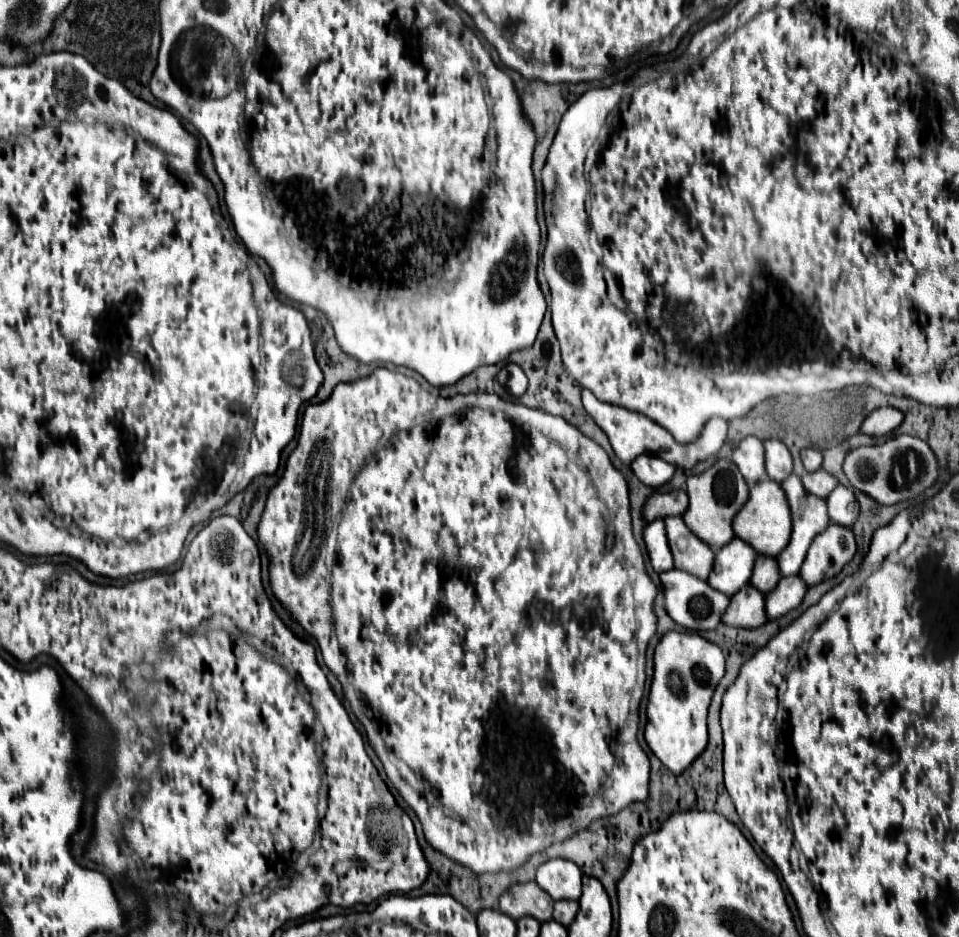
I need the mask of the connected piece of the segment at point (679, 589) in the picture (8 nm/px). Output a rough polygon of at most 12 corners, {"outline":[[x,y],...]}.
{"outline":[[679,569],[659,575],[665,611],[691,631],[715,629],[729,597]]}

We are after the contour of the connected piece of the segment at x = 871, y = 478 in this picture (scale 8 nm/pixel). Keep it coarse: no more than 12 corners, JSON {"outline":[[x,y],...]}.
{"outline":[[925,441],[849,451],[843,473],[879,505],[921,495],[939,475]]}

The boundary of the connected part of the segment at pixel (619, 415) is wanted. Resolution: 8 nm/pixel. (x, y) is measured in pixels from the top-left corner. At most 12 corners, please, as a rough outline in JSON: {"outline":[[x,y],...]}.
{"outline":[[583,389],[585,411],[629,465],[647,453],[691,469],[713,457],[727,421],[711,419],[693,443],[641,413]]}

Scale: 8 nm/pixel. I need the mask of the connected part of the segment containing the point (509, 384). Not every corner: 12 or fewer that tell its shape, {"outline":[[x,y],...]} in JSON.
{"outline":[[515,363],[499,371],[497,381],[515,397],[527,391],[527,377]]}

